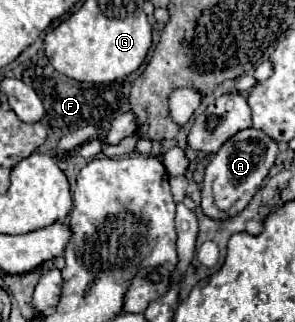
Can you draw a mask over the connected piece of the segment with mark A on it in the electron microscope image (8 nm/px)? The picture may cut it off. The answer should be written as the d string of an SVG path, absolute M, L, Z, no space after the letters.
M245 128L229 138L215 158L205 168L203 188L201 188L201 210L205 216L213 220L229 220L245 210L253 194L263 184L269 174L273 162L277 158L277 142L265 136L265 132L257 132L255 128Z

